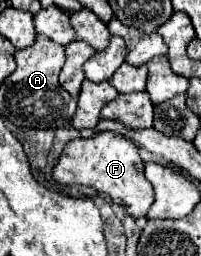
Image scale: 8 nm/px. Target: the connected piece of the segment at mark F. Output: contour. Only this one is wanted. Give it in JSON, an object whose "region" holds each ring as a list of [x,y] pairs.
{"region":[[[102,131],[94,137],[70,141],[58,159],[52,177],[64,185],[86,185],[110,195],[110,199],[116,205],[122,205],[134,219],[146,217],[154,201],[154,191],[150,181],[144,177],[144,165],[138,155],[138,147],[114,131]]]}

